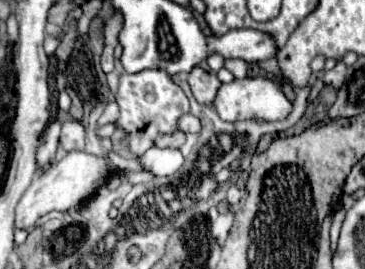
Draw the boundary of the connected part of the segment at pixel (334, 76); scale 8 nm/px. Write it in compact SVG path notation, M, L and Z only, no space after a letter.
M337 61L337 65L331 69L331 71L325 71L325 85L331 85L335 89L339 89L345 81L345 65L343 61Z

